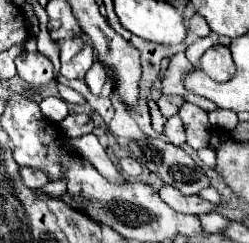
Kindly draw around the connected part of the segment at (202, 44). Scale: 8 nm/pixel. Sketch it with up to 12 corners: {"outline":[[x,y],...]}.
{"outline":[[212,35],[188,45],[186,57],[198,67],[202,53],[216,45]]}

